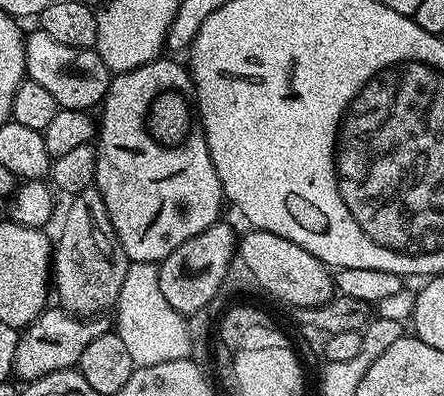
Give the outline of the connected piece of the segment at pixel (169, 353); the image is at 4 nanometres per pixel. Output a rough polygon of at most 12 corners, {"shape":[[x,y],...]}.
{"shape":[[129,262],[114,331],[136,367],[189,358],[188,320]]}

